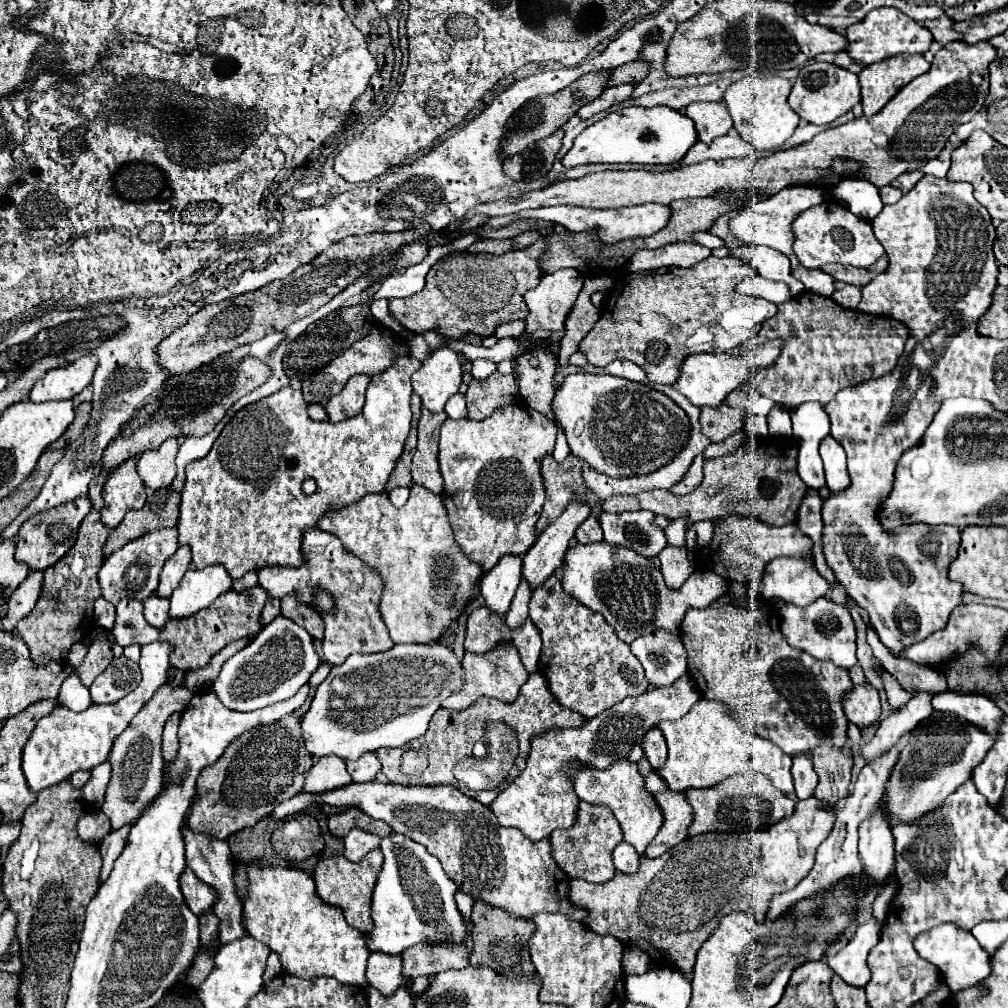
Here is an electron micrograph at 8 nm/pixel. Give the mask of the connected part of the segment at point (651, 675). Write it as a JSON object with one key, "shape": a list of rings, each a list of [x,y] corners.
{"shape":[[[655,630],[643,638],[633,640],[631,652],[645,668],[651,686],[671,686],[677,678],[687,674],[687,650],[679,634]]]}

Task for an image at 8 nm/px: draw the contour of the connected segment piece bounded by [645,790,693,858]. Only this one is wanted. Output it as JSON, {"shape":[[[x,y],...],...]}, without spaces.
{"shape":[[[663,790],[663,792],[655,794],[655,800],[661,806],[665,820],[663,820],[663,826],[661,826],[657,838],[653,838],[653,842],[649,844],[649,850],[645,852],[647,858],[659,858],[673,846],[683,842],[687,838],[687,830],[693,822],[693,808],[687,802],[683,792]]]}

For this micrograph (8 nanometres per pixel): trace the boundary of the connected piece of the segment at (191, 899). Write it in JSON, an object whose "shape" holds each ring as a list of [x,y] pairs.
{"shape":[[[185,868],[185,872],[179,876],[179,884],[185,904],[191,908],[193,914],[203,914],[205,910],[213,908],[213,902],[217,900],[217,892],[207,888],[191,868]]]}

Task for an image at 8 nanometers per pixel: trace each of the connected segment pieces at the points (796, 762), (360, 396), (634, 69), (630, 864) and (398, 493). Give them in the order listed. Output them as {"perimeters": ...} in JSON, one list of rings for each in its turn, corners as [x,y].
{"perimeters":[[[[793,754],[793,766],[791,766],[791,774],[793,774],[793,782],[795,782],[795,794],[799,800],[813,796],[815,786],[817,786],[817,774],[813,770],[811,758],[807,754]]],[[[361,374],[349,378],[343,392],[333,396],[327,402],[325,410],[327,410],[331,422],[341,422],[341,420],[347,420],[361,412],[361,408],[365,404],[365,390],[367,390],[369,380],[371,380],[369,376],[361,376]]],[[[645,60],[641,62],[627,62],[615,70],[611,70],[611,78],[607,82],[607,86],[619,86],[619,84],[639,84],[645,76],[649,74],[649,64]]],[[[621,842],[615,850],[613,850],[613,860],[615,860],[615,868],[619,872],[627,872],[633,874],[639,868],[639,854],[633,850],[633,846],[629,846],[627,842]]],[[[395,488],[393,492],[389,492],[389,500],[397,508],[403,506],[407,502],[407,498],[409,498],[409,488]]]]}

